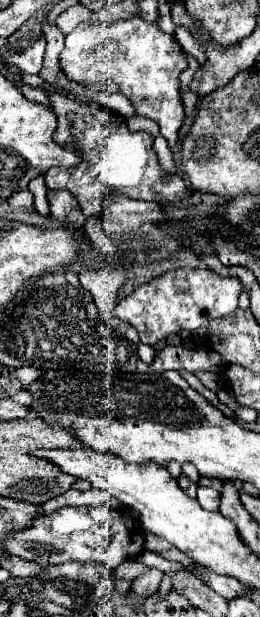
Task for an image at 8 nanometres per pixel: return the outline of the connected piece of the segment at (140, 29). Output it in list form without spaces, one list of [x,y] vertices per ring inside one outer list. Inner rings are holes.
[[[140,17],[116,21],[108,27],[100,23],[80,23],[80,27],[66,35],[66,47],[60,53],[60,67],[70,79],[76,81],[116,83],[120,91],[132,101],[136,113],[158,121],[162,137],[166,137],[170,147],[176,145],[178,131],[184,123],[178,77],[188,67],[188,57],[178,45],[178,41],[172,35],[162,33],[158,25],[146,23]],[[110,39],[118,43],[116,53],[110,53],[110,49],[102,47]]]

